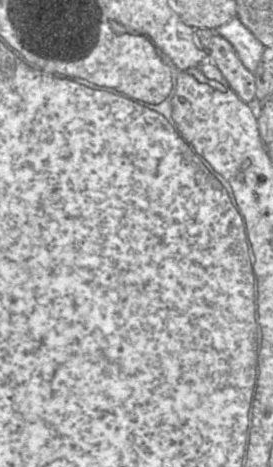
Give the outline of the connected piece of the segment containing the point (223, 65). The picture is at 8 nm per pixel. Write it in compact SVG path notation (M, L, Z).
M216 35L210 41L208 54L237 96L245 103L254 103L255 76L243 65L232 44Z

